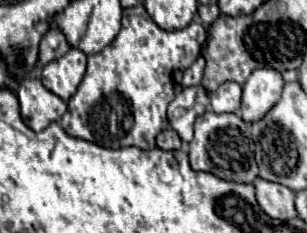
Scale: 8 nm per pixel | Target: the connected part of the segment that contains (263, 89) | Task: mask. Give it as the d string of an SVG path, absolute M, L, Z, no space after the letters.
M259 68L249 80L243 84L243 102L241 102L241 118L245 122L261 120L281 98L283 94L283 78L277 70Z

